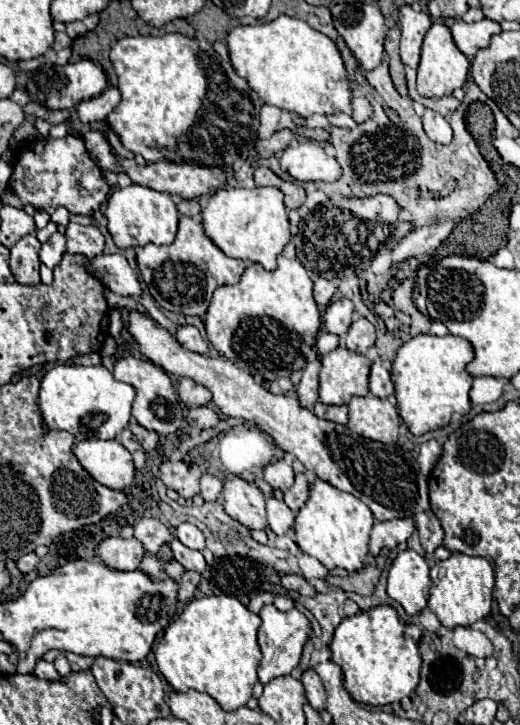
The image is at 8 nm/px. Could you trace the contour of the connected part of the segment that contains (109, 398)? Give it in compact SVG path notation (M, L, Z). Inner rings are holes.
M62 363L52 367L40 383L40 415L42 431L68 431L78 441L84 439L114 439L130 421L130 405L136 391L132 385L116 381L104 367L84 367Z

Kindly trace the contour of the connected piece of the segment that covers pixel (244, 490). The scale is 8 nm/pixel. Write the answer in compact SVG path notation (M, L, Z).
M232 477L224 481L222 489L224 509L226 513L246 525L248 529L266 529L266 497L254 485L240 477Z

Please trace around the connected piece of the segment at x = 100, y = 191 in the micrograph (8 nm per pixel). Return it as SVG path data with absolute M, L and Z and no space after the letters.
M74 135L54 141L38 139L24 145L18 155L10 187L2 195L6 205L22 207L24 203L30 203L34 209L44 209L46 213L54 213L56 207L66 207L70 213L94 215L108 198L110 187L104 181L102 171L88 157L82 139Z

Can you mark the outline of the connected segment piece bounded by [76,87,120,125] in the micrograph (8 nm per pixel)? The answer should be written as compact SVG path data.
M108 87L102 95L82 101L76 111L78 117L84 125L94 123L94 121L104 121L108 117L108 113L112 113L112 109L116 109L116 105L120 103L120 91L116 87Z

